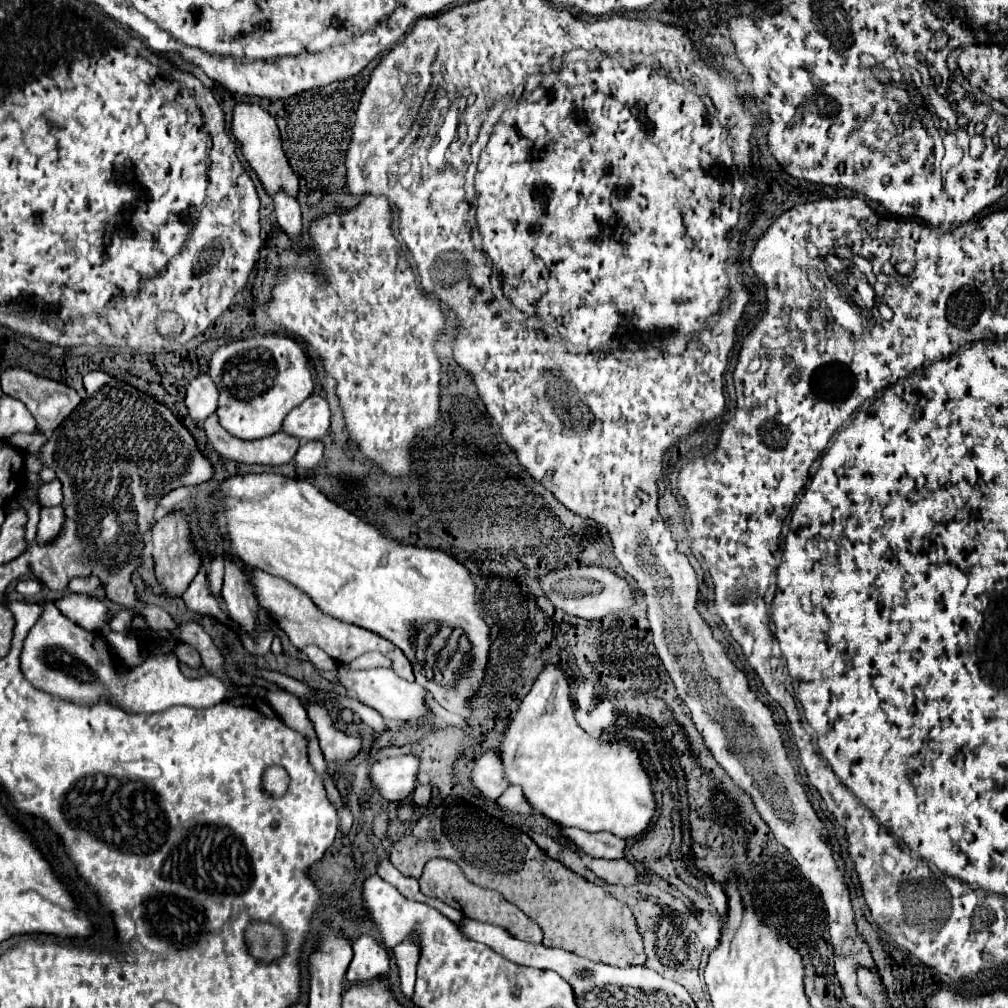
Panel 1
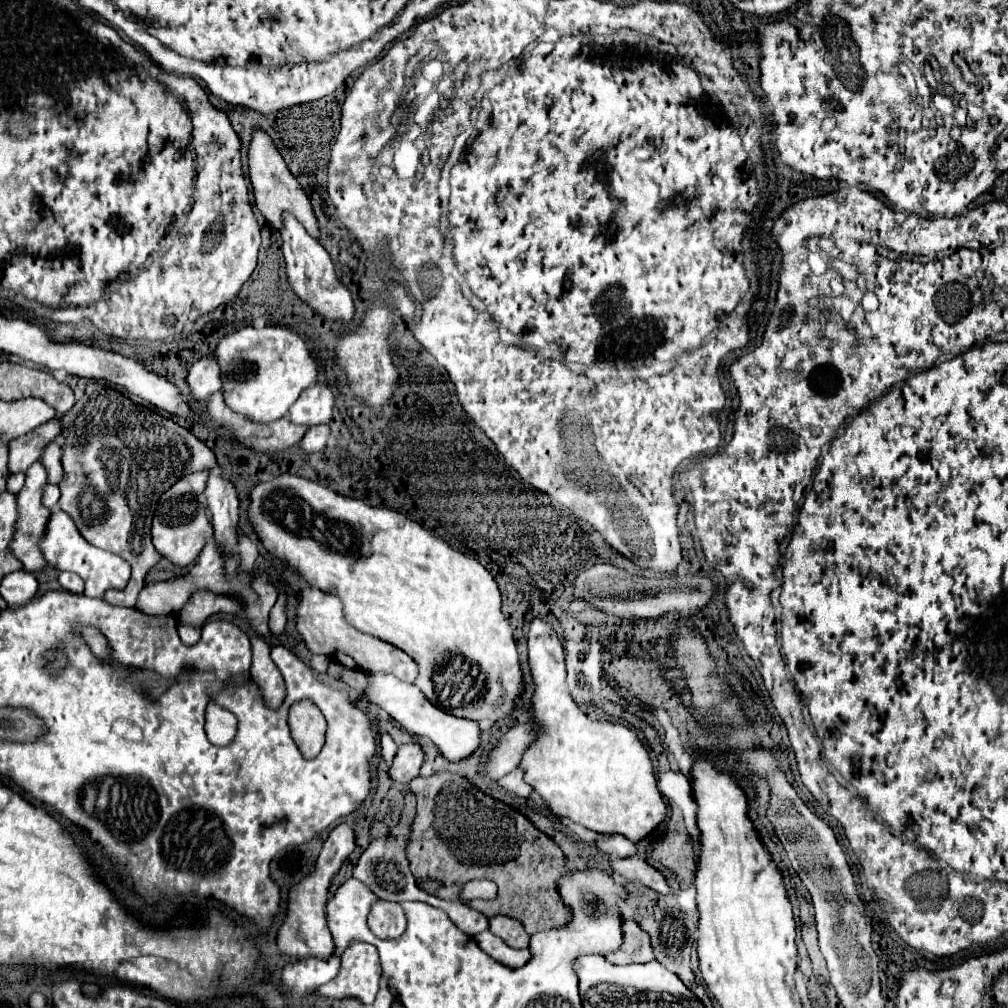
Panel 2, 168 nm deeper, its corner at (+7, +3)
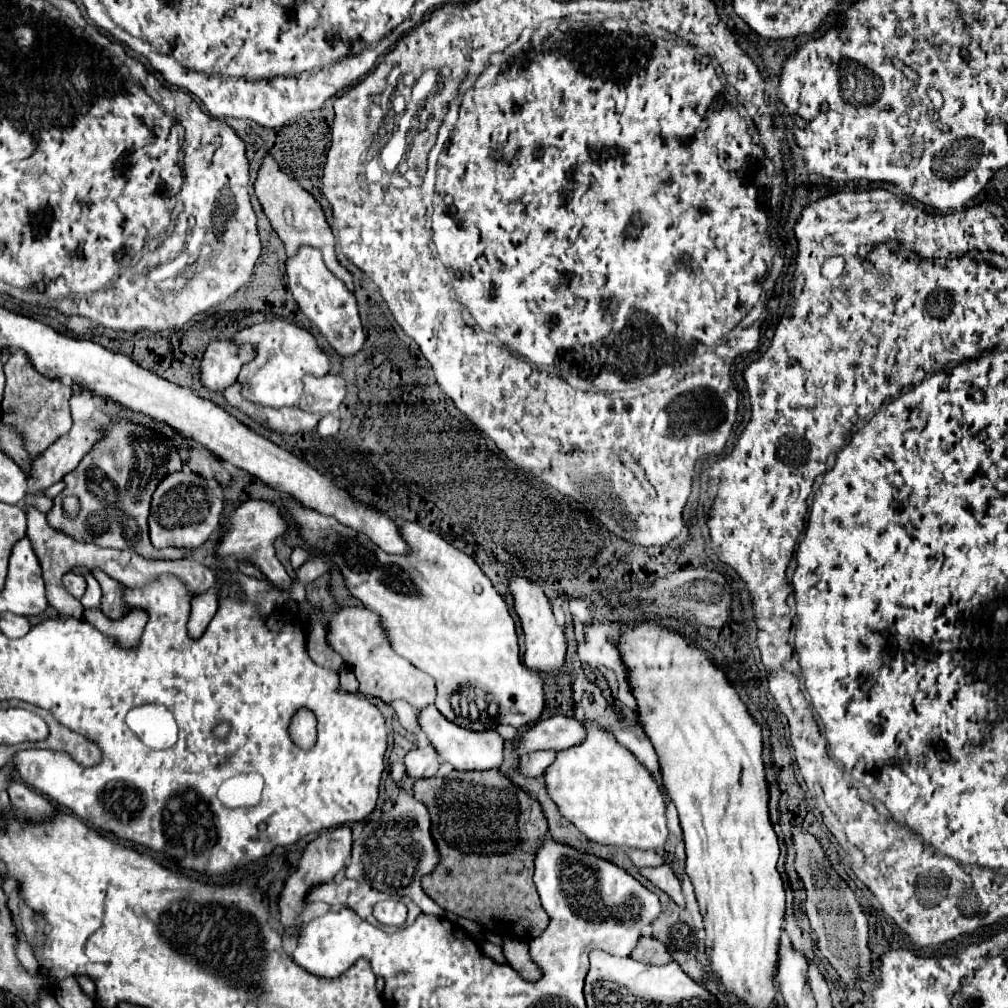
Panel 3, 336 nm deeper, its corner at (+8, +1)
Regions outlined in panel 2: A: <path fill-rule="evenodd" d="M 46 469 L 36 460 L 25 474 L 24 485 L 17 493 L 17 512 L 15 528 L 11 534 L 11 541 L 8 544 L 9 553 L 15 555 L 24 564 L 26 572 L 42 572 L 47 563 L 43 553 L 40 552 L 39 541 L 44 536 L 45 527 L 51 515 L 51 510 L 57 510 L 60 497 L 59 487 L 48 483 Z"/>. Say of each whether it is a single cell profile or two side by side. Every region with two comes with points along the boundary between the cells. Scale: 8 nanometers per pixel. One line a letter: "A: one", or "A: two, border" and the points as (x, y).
A: two, border (48, 483), (42, 489), (41, 502), (50, 510)

